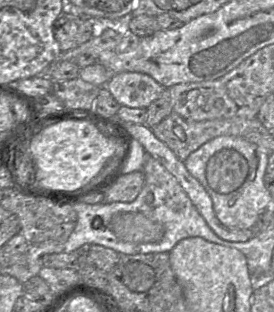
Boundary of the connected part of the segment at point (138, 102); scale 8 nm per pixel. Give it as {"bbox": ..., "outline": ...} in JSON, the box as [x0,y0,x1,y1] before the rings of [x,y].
{"bbox":[105,72,166,109],"outline":[[[121,72],[105,85],[120,106],[146,109],[166,89],[151,76],[140,72]]]}

